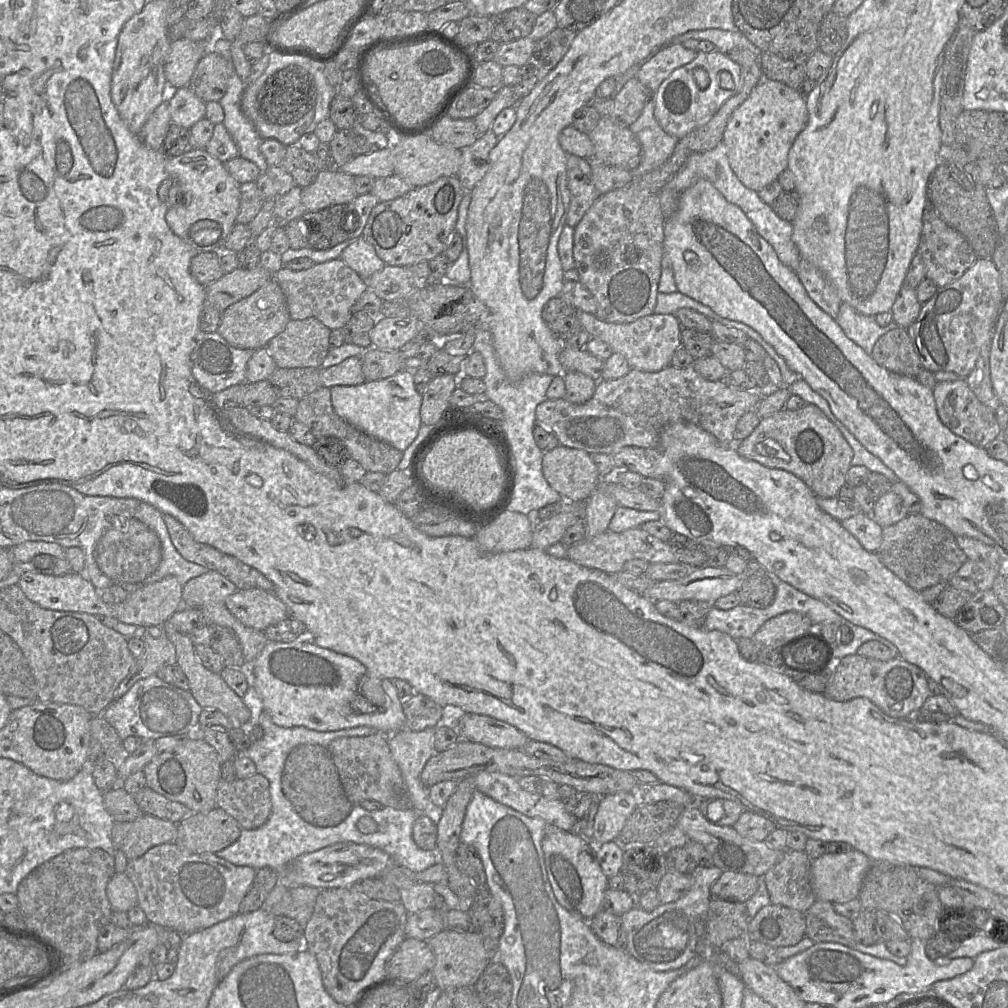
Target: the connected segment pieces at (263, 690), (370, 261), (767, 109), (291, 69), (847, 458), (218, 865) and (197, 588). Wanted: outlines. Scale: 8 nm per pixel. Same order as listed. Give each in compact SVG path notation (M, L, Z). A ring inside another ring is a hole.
M310 640L268 641L256 659L250 665L246 664L246 676L250 688L260 698L264 712L269 714L278 726L285 728L302 726L319 732L368 726L386 735L404 730L406 718L402 701L392 681L389 679L381 681L385 692L385 704L377 707L359 694L360 683L365 675L365 666L355 658L320 647Z
M359 237L342 251L340 259L363 279L382 269L385 263L378 257L373 246Z
M762 80L747 99L733 112L725 128L722 142L726 145L730 167L741 183L748 189L759 192L778 179L788 168L789 151L808 122L806 99L796 89L774 80Z
M269 54L269 63L264 72L254 81L246 82L242 96L242 112L251 121L260 137L277 138L284 146L292 146L305 133L314 132L314 106L317 88L314 77L305 68L293 64L304 60L300 56ZM259 114L269 123L264 123Z
M806 404L798 410L783 408L774 414L761 418L754 431L743 441L735 443L735 447L738 454L747 460L795 475L810 488L816 497L822 498L835 498L838 495L840 488L846 483L846 475L853 458L853 450L840 430L820 408L813 404Z
M168 843L155 846L140 858L129 861L126 874L136 888L138 906L144 911L148 924L187 936L239 914L240 904L254 882L256 871L252 867L234 865L215 854L194 854L175 843Z
M208 572L190 579L182 591L183 604L187 607L224 604L237 591L237 587L220 573Z

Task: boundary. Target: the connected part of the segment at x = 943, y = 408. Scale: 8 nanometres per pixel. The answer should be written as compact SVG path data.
M965 378L950 382L937 382L932 390L939 418L954 434L981 448L985 448L997 437L1001 437L1002 430L994 412L979 401Z

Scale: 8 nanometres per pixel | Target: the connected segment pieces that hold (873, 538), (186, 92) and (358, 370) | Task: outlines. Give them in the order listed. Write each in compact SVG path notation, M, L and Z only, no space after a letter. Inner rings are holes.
M860 513L839 522L868 552L875 553L880 547L883 540L883 528L870 515Z
M189 87L171 89L166 96L171 122L190 129L205 117L205 103Z
M349 357L337 365L320 368L319 380L321 386L328 388L364 383L366 379L362 371L361 357Z

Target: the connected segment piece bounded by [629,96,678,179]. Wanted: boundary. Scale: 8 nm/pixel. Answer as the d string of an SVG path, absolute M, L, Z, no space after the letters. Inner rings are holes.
M655 96L650 98L640 116L629 126L639 141L642 157L639 165L632 170L633 176L646 174L663 165L672 155L678 139L666 133L655 118Z

